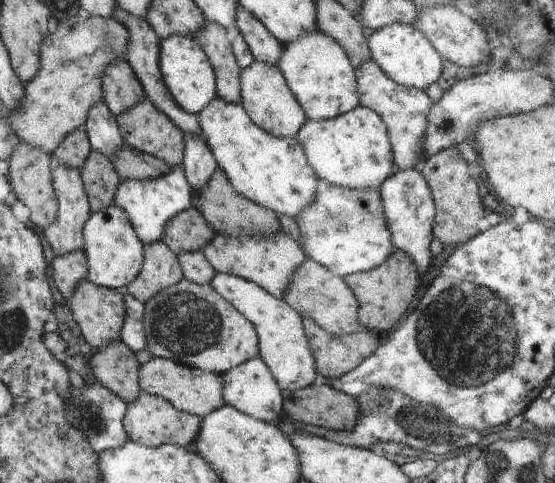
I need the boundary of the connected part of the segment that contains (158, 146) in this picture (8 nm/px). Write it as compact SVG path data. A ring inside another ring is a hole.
M145 97L142 102L138 102L129 110L124 110L122 114L116 114L115 117L123 144L142 154L155 156L169 167L181 164L184 152L184 133L162 110L158 110L150 99Z

